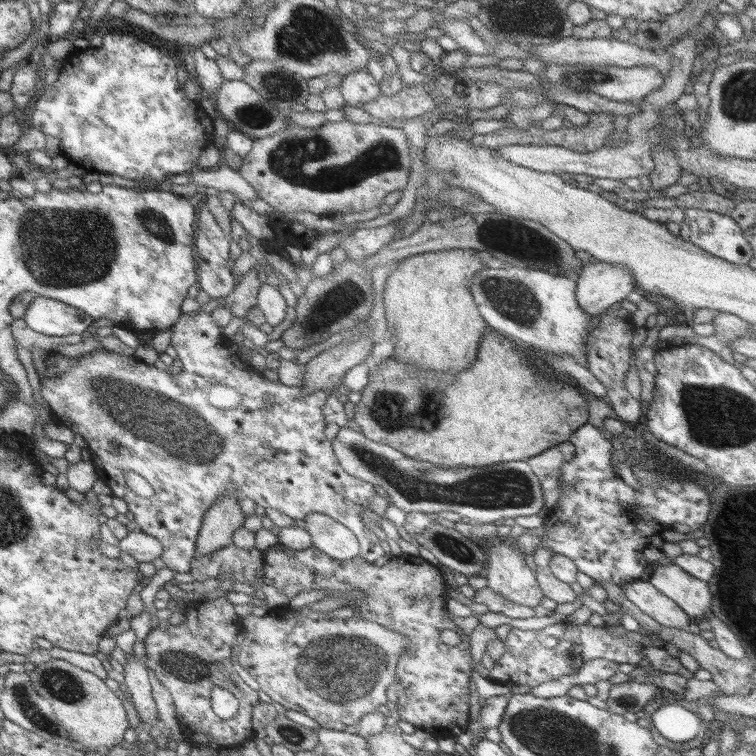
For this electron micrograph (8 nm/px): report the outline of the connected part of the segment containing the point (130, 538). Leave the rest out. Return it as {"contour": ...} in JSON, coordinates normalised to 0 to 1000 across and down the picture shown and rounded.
{"contour":[[[185,701],[171,704],[161,714],[156,714],[153,721],[164,733],[172,733],[179,738],[183,745],[202,743],[216,729],[216,722],[208,712]]]}

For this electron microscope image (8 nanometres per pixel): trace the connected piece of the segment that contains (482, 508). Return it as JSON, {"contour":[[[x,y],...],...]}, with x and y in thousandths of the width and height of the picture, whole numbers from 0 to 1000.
{"contour":[[[460,563],[450,565],[438,583],[444,608],[458,627],[493,640],[536,679],[569,680],[597,675],[607,677],[615,693],[628,696],[712,680],[721,668],[713,632],[696,608],[624,619],[587,619],[540,606],[517,590],[487,582]]]}

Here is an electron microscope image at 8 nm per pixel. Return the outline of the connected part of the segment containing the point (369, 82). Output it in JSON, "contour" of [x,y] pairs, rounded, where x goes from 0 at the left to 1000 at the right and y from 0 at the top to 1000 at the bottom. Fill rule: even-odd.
{"contour":[[[484,93],[464,95],[455,101],[448,114],[450,123],[460,142],[487,139],[505,126],[501,108]]]}

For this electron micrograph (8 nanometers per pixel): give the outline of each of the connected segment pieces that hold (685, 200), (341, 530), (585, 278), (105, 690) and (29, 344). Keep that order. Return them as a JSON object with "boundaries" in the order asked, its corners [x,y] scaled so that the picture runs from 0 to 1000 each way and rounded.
{"boundaries":[[[[910,253],[909,257],[897,258],[896,261],[869,261],[858,262],[854,266],[857,275],[922,275],[938,278],[954,284],[966,284],[966,280],[974,274],[975,267],[960,259],[955,259],[944,253]]],[[[423,679],[407,680],[401,688],[411,709],[413,724],[450,743],[474,737],[474,713],[459,696]]],[[[787,344],[771,351],[765,361],[762,373],[761,393],[763,394],[765,405],[779,419],[791,418],[803,407],[807,407],[812,399],[820,399],[833,386],[845,384],[837,362],[824,349],[810,349]]],[[[67,872],[45,882],[45,888],[38,890],[44,909],[57,925],[66,927],[77,958],[95,980],[114,987],[112,992],[136,997],[143,989],[164,981],[164,971],[171,964],[168,943],[153,914],[148,914],[136,898],[78,872]]],[[[32,422],[17,425],[15,429],[15,438],[22,455],[22,460],[34,460],[34,463],[42,464],[44,460],[53,460],[53,463],[61,463],[67,466],[69,462],[81,455],[103,455],[108,452],[108,443],[93,442],[90,444],[63,444],[62,442],[53,442],[46,437],[42,437]]]]}

